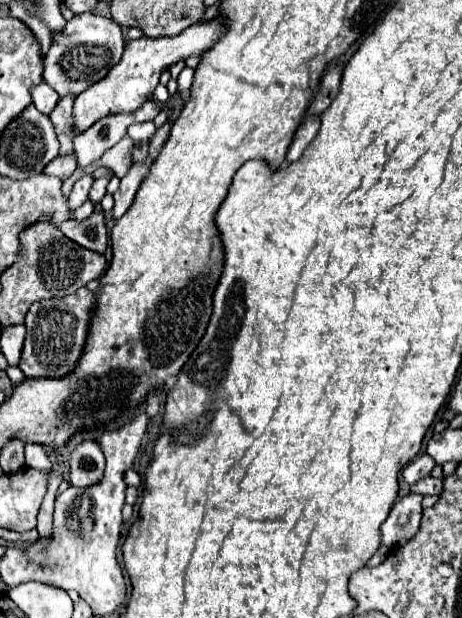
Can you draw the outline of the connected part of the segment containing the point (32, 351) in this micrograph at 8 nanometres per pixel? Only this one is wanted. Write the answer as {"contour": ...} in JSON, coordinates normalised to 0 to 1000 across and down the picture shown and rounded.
{"contour":[[[186,464],[139,484],[95,484],[69,490],[65,503],[56,506],[56,549],[39,591],[56,610],[134,610],[160,597],[182,558],[199,497],[203,474]]]}

